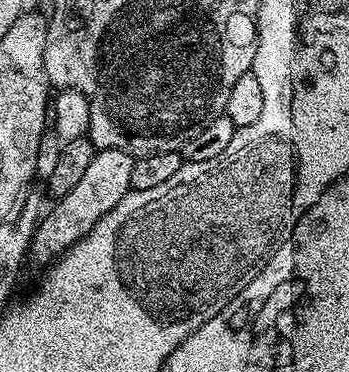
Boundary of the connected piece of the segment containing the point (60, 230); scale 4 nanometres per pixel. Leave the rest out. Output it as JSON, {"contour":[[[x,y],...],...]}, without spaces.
{"contour":[[[99,149],[96,150],[91,159],[91,164],[87,167],[86,173],[68,195],[63,195],[56,202],[57,205],[49,214],[46,212],[44,216],[38,220],[37,229],[33,233],[33,242],[29,244],[29,257],[37,265],[52,266],[53,262],[64,255],[65,250],[69,249],[79,239],[83,239],[95,227],[95,223],[99,219],[103,219],[103,215],[107,215],[107,211],[111,211],[111,207],[118,205],[125,196],[131,192],[129,184],[131,183],[131,167],[134,163],[132,157],[127,151],[119,151],[118,149]]]}

